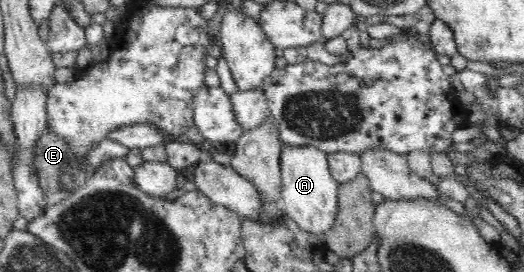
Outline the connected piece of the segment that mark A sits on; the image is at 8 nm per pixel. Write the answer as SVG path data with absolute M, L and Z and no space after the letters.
M284 145L281 159L281 197L286 203L283 214L286 214L301 230L324 239L324 234L333 229L338 214L339 183L330 175L327 155L314 148L290 149Z

